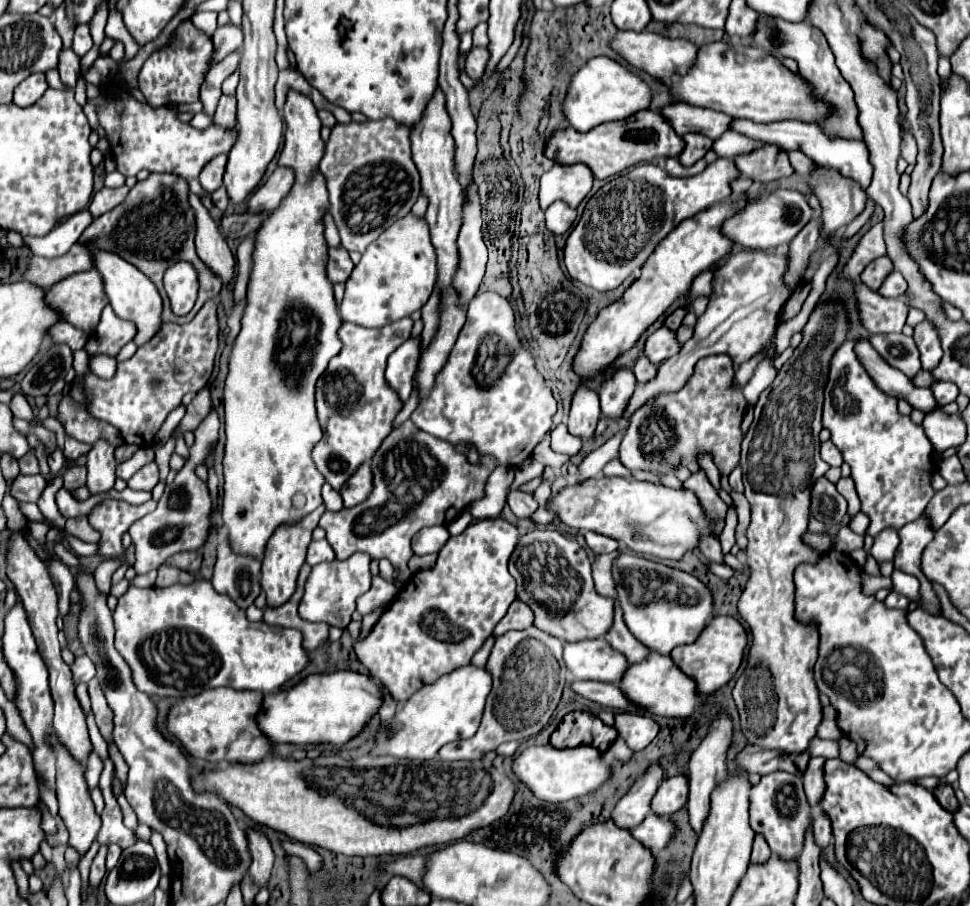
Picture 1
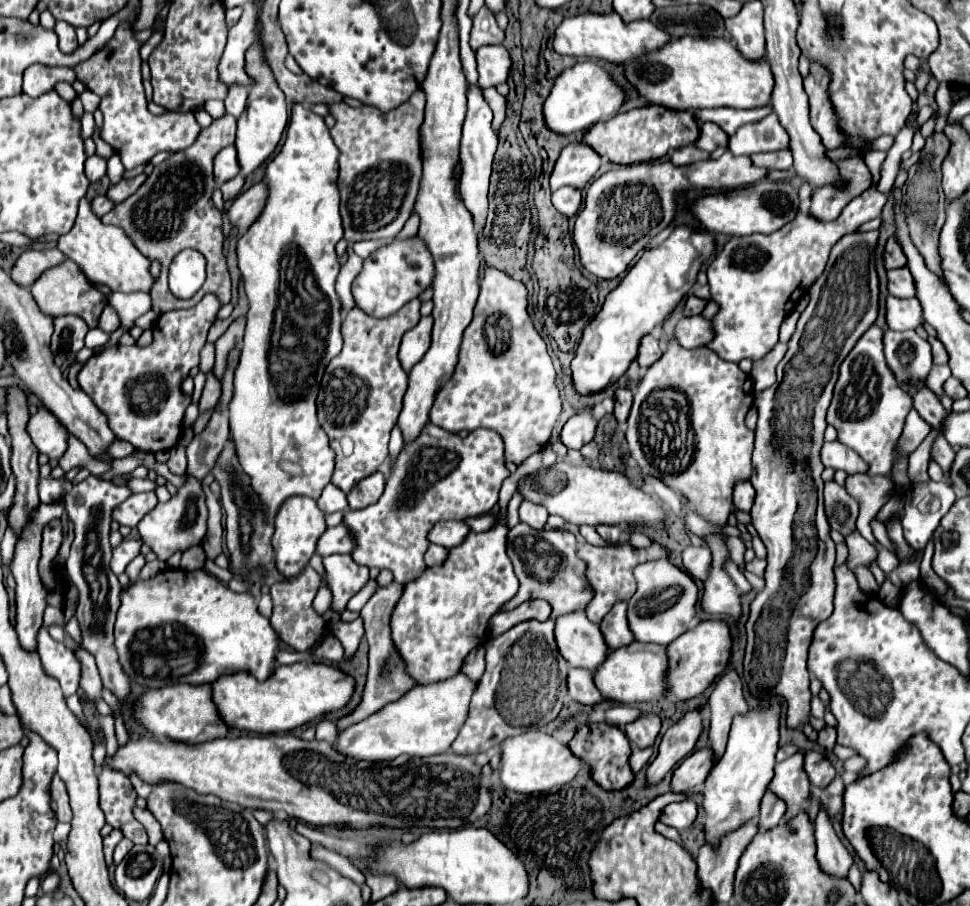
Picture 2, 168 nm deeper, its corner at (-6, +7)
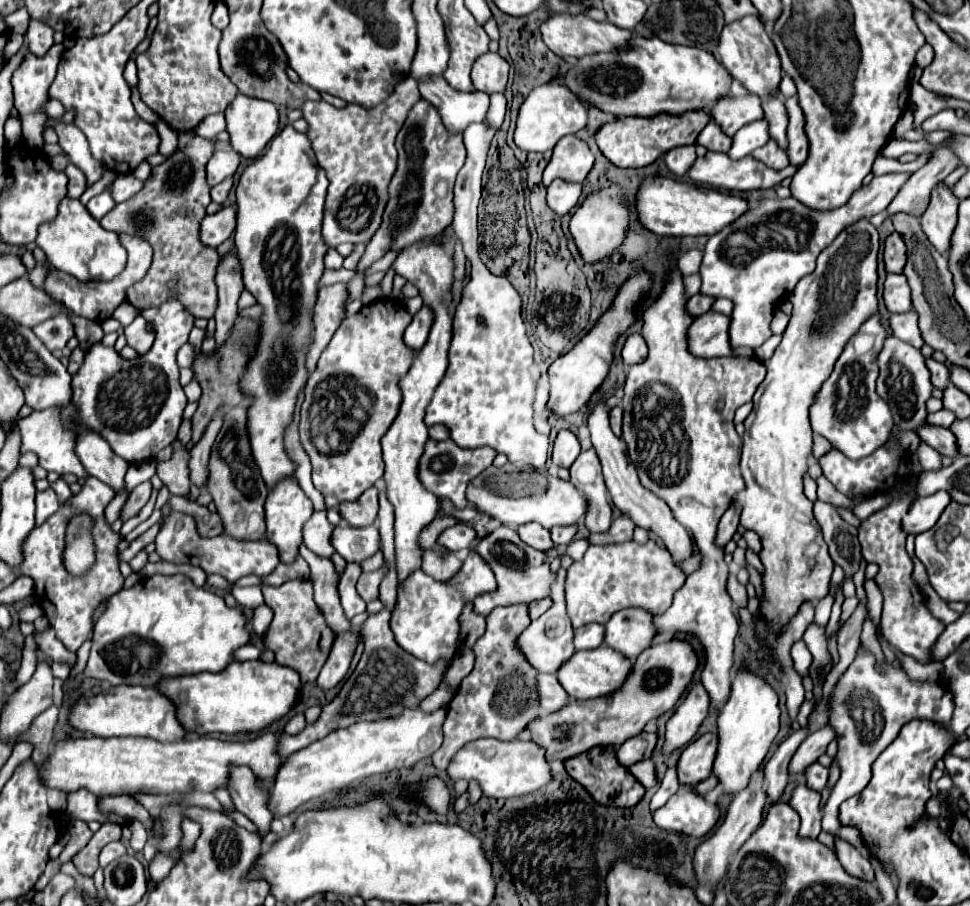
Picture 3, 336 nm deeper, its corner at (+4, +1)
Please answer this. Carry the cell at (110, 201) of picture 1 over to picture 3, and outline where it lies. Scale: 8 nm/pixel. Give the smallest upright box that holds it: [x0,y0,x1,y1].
[112,174,144,202]

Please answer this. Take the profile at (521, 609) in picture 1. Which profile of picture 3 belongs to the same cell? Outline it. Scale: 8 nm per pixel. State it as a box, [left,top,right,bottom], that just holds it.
[530,598,552,618]

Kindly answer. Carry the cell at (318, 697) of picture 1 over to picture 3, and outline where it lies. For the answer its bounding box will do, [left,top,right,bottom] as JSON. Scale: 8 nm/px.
[156,660,302,734]

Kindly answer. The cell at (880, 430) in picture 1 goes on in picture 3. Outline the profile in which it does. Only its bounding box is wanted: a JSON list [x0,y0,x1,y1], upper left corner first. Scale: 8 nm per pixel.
[810,314,894,460]

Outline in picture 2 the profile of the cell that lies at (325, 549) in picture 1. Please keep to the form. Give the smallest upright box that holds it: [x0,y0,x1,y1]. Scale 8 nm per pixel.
[316,524,352,558]

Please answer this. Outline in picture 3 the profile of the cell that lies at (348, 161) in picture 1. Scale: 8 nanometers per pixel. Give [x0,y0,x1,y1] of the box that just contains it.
[302,76,418,248]

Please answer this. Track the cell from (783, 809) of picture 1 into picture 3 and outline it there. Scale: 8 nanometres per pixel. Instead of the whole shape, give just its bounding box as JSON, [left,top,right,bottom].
[790,726,836,774]

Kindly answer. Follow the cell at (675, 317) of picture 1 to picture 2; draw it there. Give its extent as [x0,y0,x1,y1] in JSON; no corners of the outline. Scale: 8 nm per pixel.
[682,296,706,316]

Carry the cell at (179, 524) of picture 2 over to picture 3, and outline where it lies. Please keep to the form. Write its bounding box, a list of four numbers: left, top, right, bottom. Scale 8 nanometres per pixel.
[156,512,280,582]

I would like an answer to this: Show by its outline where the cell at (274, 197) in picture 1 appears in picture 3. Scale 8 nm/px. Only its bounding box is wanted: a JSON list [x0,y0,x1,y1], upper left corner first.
[200,206,236,248]

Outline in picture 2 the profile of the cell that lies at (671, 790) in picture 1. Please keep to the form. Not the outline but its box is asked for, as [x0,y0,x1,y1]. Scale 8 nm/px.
[672,748,712,792]

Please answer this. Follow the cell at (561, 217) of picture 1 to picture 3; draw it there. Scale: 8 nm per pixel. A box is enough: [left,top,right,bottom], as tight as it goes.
[548,178,580,214]

